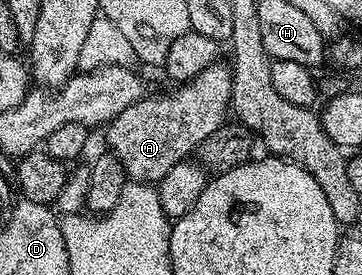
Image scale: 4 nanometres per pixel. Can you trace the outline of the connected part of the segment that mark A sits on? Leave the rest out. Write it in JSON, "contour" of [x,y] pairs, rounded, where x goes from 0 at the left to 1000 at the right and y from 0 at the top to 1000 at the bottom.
{"contour":[[[597,222],[588,236],[555,251],[544,280],[481,324],[486,331],[475,345],[398,342],[395,356],[356,382],[356,396],[337,404],[309,447],[293,451],[290,480],[296,476],[296,520],[307,531],[298,535],[304,560],[318,564],[323,585],[334,585],[354,655],[409,673],[436,669],[439,651],[456,644],[467,615],[478,615],[478,600],[525,582],[547,553],[555,513],[566,513],[577,484],[599,484],[599,469],[616,458],[630,429],[644,280],[624,225]]]}

